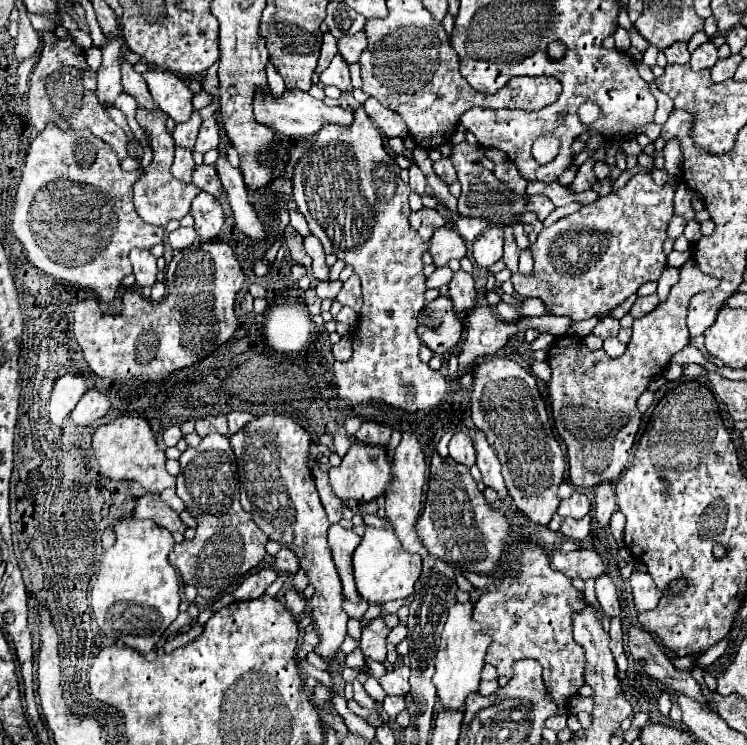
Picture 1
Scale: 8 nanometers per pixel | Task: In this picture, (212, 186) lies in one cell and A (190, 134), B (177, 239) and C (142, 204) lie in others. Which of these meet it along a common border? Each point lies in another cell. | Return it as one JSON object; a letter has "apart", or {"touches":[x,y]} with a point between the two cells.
{"A":"apart","B":"apart","C":{"touches":[196,186]}}

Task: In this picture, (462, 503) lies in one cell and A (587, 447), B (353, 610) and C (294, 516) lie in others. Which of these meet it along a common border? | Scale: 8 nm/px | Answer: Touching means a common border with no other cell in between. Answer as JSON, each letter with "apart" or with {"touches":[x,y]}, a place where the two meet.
{"A":"apart","B":"apart","C":"apart"}

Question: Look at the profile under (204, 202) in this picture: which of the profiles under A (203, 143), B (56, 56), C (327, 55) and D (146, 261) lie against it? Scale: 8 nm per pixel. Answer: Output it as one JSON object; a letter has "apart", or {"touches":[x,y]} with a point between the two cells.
{"A":"apart","B":"apart","C":"apart","D":"apart"}

